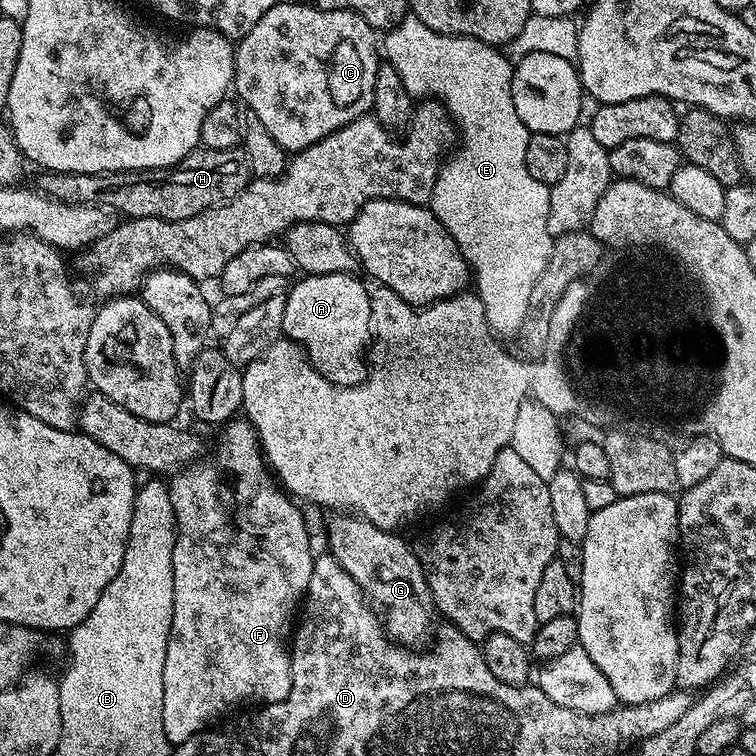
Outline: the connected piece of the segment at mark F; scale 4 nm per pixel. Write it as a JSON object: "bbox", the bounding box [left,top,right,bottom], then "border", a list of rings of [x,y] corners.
{"bbox":[162,418,314,746],"border":[[[233,418],[219,429],[220,437],[216,440],[216,453],[207,460],[201,459],[198,464],[200,472],[192,472],[196,470],[181,470],[171,477],[168,484],[168,493],[170,494],[170,502],[172,509],[176,515],[176,545],[174,546],[174,558],[172,559],[172,569],[174,570],[174,602],[172,603],[172,624],[168,628],[168,645],[166,646],[166,662],[162,670],[162,730],[166,734],[168,743],[175,746],[186,742],[190,738],[194,738],[194,734],[205,731],[209,726],[215,725],[223,712],[228,712],[231,708],[240,708],[243,704],[252,704],[248,706],[263,706],[265,704],[277,704],[282,702],[290,694],[290,686],[292,685],[292,654],[290,651],[290,641],[294,635],[294,625],[298,620],[298,613],[301,611],[304,598],[308,595],[308,587],[310,586],[310,574],[312,573],[312,562],[314,553],[310,546],[310,538],[306,534],[306,522],[304,521],[304,513],[301,505],[295,499],[286,495],[285,489],[274,479],[273,473],[270,471],[269,465],[264,459],[264,453],[260,451],[260,440],[256,437],[256,429],[247,418]]]}

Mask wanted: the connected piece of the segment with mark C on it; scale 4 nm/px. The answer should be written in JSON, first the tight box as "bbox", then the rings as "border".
{"bbox":[234,2,382,154],"border":[[[277,2],[235,45],[234,92],[248,103],[247,111],[266,126],[285,153],[295,154],[334,134],[359,116],[372,112],[375,76],[382,63],[377,33],[350,10],[317,10],[311,3]]]}

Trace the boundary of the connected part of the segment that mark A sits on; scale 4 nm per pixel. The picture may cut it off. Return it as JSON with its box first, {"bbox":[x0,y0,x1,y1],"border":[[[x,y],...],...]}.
{"bbox":[282,272,370,388],"border":[[[327,272],[317,276],[305,275],[289,287],[284,301],[286,310],[282,314],[283,335],[300,345],[308,355],[312,369],[322,378],[334,382],[343,388],[353,388],[361,384],[368,376],[370,367],[366,359],[366,349],[370,344],[370,292],[359,280],[359,275],[350,272]]]}

